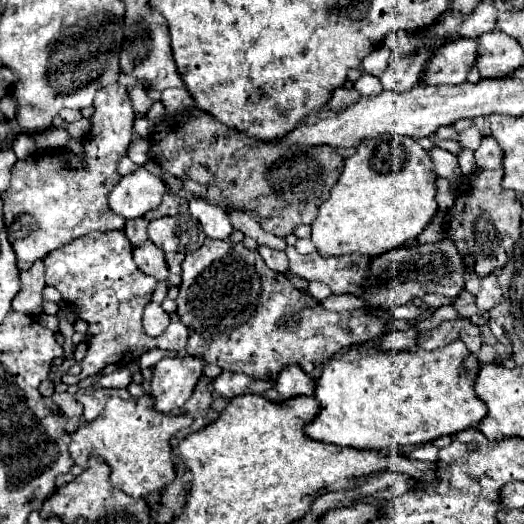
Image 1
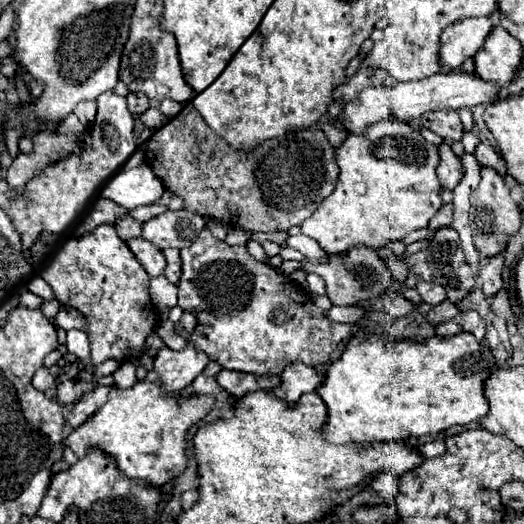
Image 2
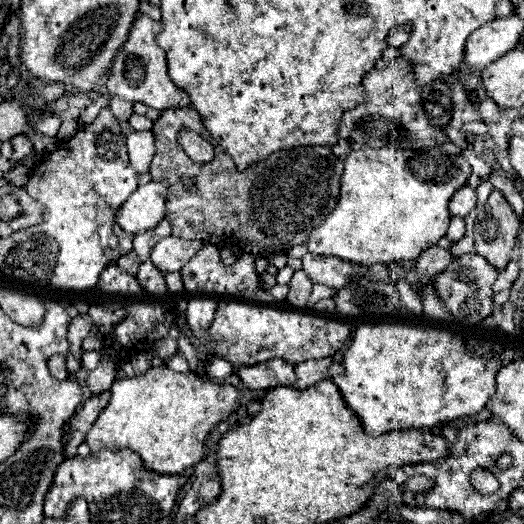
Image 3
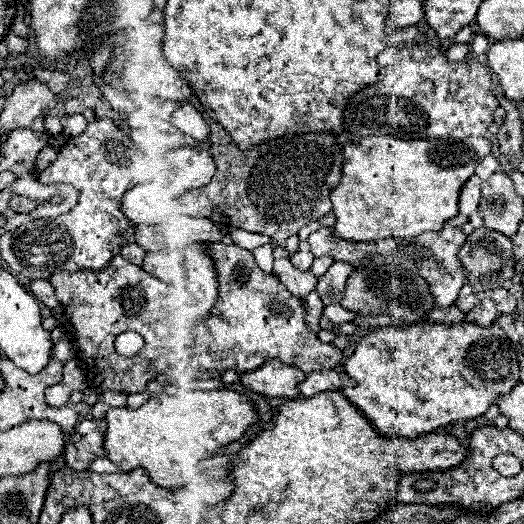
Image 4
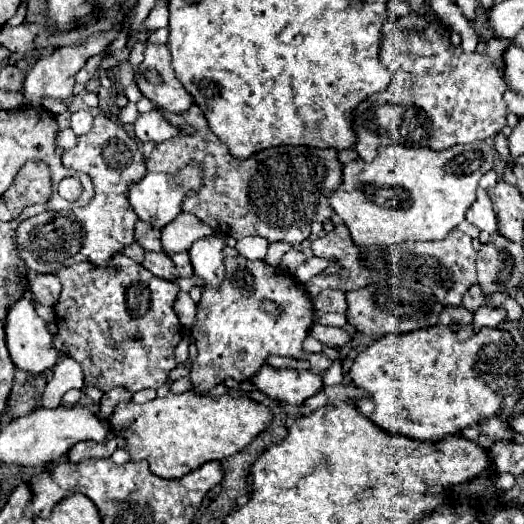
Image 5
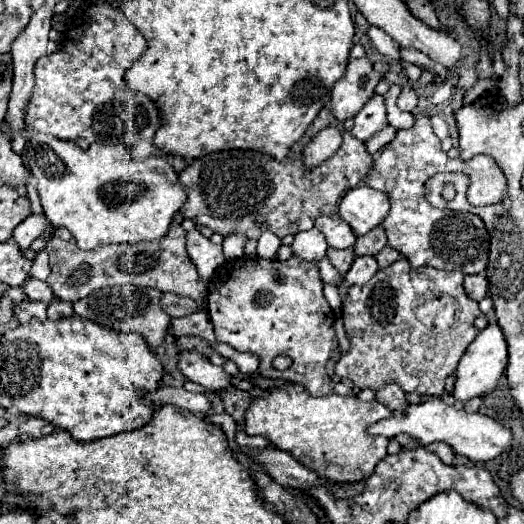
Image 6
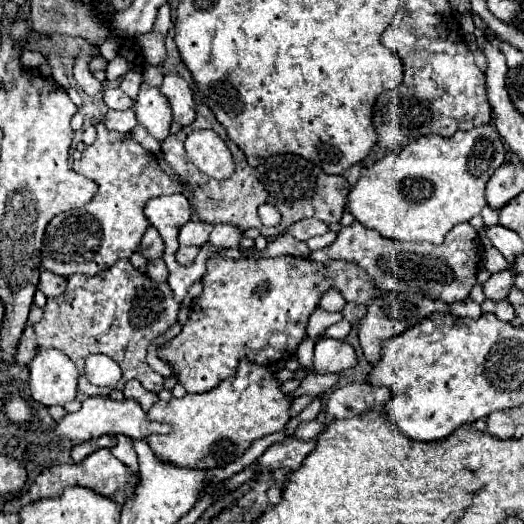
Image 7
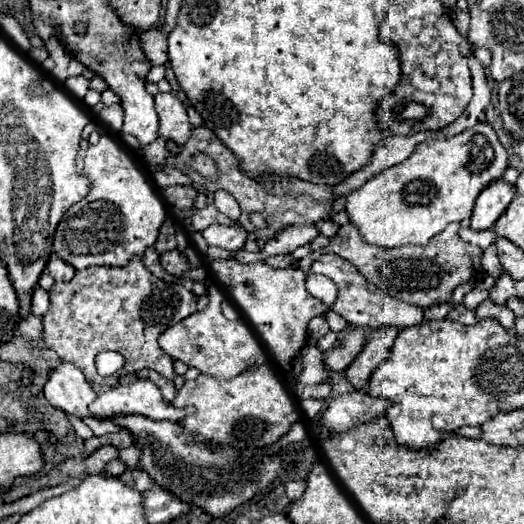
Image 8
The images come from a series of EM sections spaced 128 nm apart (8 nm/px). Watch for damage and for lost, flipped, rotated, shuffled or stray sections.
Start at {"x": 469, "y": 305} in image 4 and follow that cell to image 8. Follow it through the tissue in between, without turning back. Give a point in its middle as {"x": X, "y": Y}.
{"x": 504, "y": 289}

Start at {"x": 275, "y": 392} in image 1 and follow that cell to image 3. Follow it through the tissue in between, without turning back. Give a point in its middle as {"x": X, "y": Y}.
{"x": 312, "y": 372}

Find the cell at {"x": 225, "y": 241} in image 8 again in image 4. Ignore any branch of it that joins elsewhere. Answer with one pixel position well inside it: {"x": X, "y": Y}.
{"x": 202, "y": 277}

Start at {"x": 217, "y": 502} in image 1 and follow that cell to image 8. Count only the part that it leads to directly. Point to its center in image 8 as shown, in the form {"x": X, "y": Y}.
{"x": 459, "y": 497}

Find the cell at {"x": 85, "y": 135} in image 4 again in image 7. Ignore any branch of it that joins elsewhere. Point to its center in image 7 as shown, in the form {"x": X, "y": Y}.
{"x": 88, "y": 241}

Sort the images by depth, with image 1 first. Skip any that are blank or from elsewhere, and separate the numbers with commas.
1, 2, 3, 4, 5, 6, 7, 8

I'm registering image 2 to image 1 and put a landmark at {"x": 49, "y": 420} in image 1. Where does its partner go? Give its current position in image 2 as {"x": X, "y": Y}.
{"x": 42, "y": 413}

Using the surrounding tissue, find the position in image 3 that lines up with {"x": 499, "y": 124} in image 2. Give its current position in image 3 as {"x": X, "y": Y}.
{"x": 505, "y": 140}

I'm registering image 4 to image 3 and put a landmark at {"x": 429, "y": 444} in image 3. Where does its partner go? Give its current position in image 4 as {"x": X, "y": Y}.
{"x": 426, "y": 447}

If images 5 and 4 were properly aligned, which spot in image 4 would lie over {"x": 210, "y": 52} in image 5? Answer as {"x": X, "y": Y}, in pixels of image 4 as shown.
{"x": 209, "y": 45}

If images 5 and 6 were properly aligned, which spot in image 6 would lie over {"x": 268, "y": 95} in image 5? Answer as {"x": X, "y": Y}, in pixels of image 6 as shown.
{"x": 255, "y": 95}

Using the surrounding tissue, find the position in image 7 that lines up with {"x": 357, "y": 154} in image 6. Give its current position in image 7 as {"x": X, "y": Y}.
{"x": 166, "y": 154}

